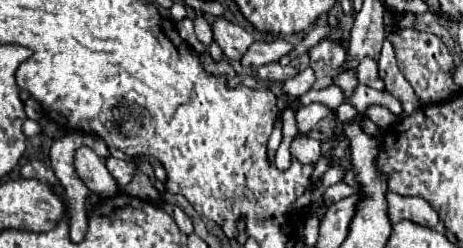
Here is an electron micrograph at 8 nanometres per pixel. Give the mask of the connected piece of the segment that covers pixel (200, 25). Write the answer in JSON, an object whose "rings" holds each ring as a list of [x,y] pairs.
{"rings":[[[197,16],[195,20],[193,20],[193,24],[195,24],[195,34],[197,34],[197,38],[203,42],[203,44],[211,44],[211,40],[213,40],[213,30],[211,30],[211,26],[209,26],[209,22],[203,18],[203,16]]]}

